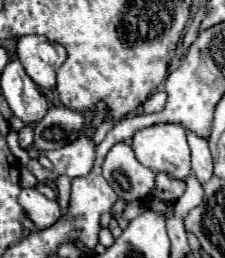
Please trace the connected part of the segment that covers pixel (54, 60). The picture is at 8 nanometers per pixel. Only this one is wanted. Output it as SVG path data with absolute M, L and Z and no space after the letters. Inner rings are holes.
M21 36L17 40L17 56L29 78L39 88L53 88L55 74L67 58L67 50L45 36Z

